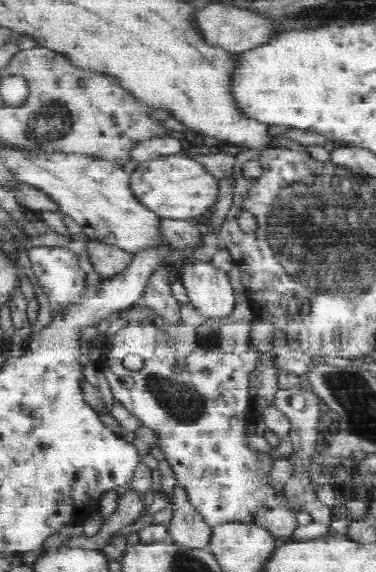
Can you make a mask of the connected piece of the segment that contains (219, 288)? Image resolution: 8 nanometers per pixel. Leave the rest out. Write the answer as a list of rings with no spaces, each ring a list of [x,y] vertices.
[[[202,260],[192,261],[182,272],[181,280],[185,283],[191,304],[204,318],[221,319],[221,323],[231,319],[237,306],[236,295],[230,286],[230,279],[224,270],[220,270]]]

